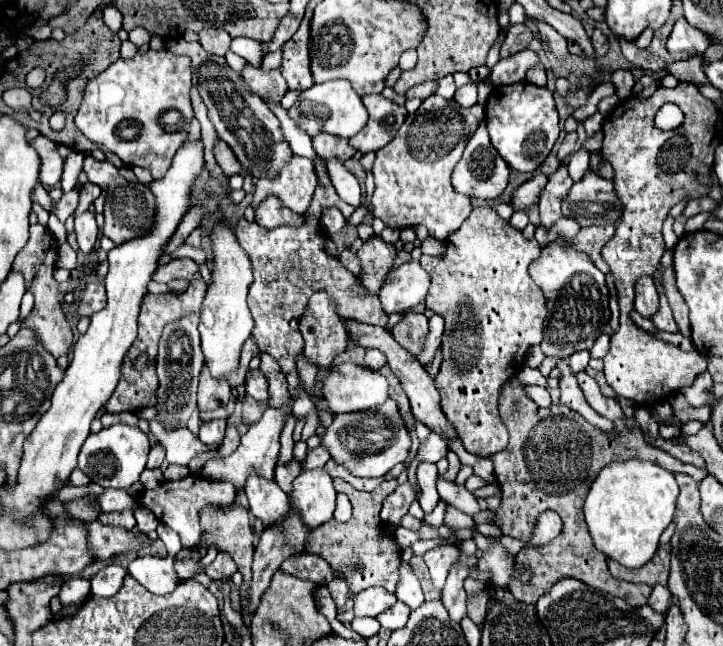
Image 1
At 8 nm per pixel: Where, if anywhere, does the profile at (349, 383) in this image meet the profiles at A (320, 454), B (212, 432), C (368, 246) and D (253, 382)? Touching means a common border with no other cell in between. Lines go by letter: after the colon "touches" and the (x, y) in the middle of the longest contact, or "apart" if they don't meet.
A: apart
B: apart
C: apart
D: apart

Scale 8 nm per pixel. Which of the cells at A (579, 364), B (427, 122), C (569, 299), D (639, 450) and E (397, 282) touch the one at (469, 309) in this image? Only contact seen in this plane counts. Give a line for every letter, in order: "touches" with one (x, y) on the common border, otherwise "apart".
A: apart
B: touches (461, 225)
C: touches (541, 292)
D: touches (500, 416)
E: touches (429, 278)

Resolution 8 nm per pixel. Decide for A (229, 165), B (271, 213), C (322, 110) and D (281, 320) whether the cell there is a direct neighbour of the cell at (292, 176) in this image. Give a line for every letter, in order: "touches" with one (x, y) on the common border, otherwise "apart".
A: apart
B: touches (280, 201)
C: apart
D: touches (310, 198)

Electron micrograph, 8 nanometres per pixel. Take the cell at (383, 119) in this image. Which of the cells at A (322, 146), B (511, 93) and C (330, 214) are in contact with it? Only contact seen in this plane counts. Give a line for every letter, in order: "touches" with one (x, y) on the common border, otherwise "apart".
A: touches (351, 145)
B: apart
C: apart

